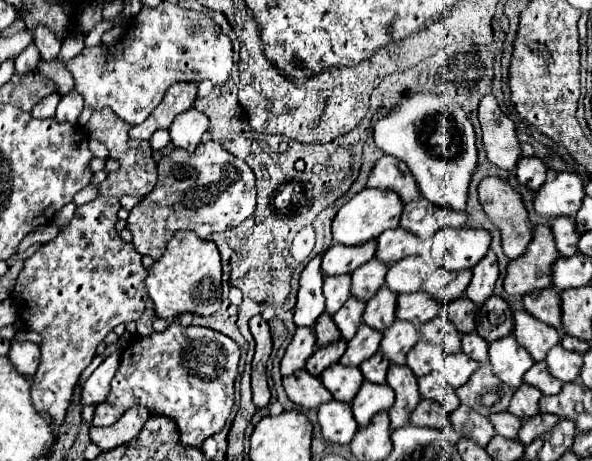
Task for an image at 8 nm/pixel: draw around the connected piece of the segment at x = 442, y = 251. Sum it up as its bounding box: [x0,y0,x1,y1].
[433,228,491,270]

